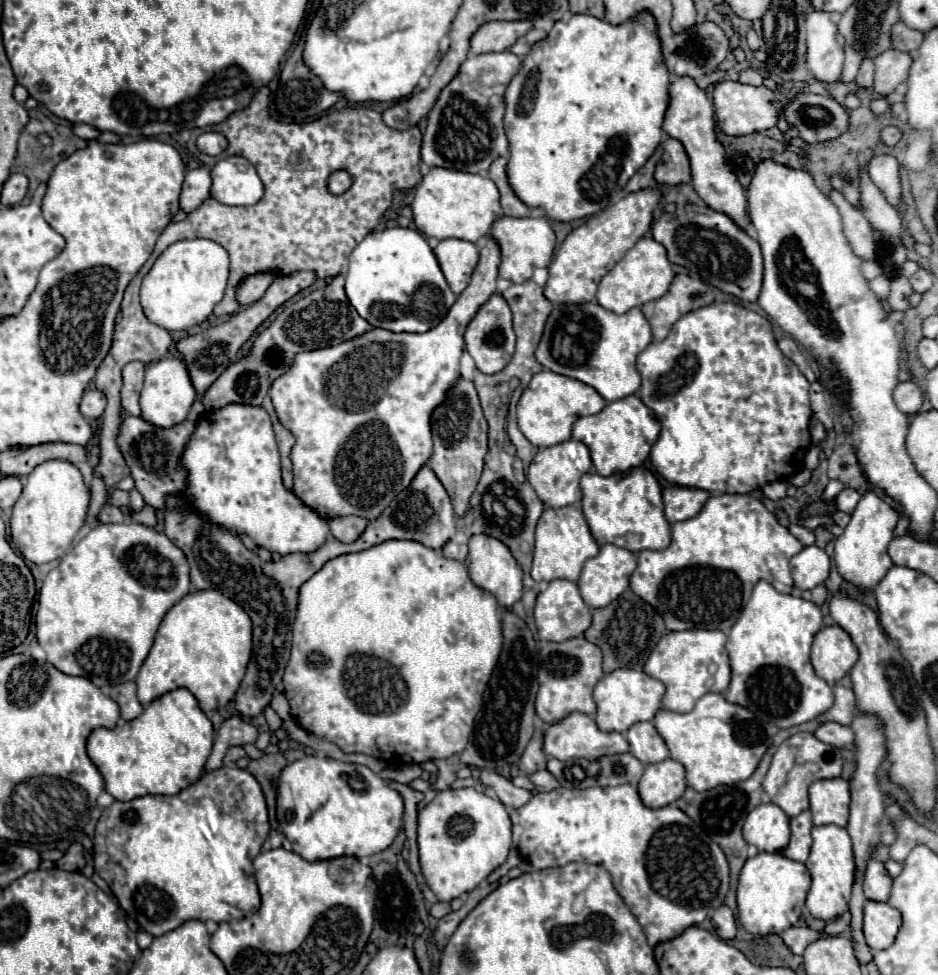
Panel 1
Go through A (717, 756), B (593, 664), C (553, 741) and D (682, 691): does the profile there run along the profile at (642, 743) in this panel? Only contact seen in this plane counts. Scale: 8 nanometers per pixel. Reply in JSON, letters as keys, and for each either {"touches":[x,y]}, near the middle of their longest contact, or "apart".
{"A":{"touches":[662,738]},"B":"apart","C":{"touches":[627,741]},"D":"apart"}

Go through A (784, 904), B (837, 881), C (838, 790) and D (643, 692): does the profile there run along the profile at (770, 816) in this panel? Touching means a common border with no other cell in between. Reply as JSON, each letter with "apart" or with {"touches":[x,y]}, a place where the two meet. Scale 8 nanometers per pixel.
{"A":{"touches":[768,851]},"B":"apart","C":"apart","D":"apart"}

